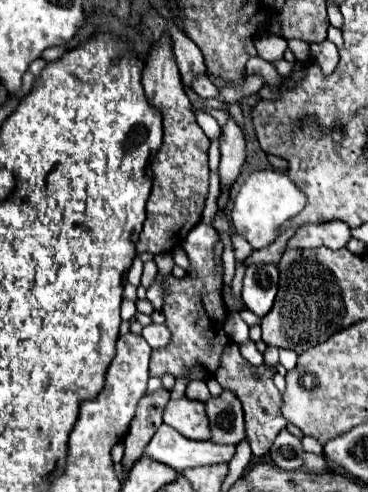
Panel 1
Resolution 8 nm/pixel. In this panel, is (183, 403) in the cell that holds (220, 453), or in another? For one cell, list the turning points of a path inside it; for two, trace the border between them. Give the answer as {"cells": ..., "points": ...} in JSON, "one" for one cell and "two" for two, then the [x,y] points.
{"cells":"two","points":[[163,423],[168,424],[168,426],[171,426],[172,428],[174,428],[174,430],[180,432],[182,436],[190,438],[190,440],[209,440]]}

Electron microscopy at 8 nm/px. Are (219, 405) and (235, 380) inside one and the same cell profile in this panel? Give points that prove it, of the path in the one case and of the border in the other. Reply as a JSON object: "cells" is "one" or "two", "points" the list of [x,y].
{"cells":"two","points":[[223,389],[228,389],[232,392],[235,392],[238,395],[240,402],[242,403],[242,408],[244,411],[246,438]]}

